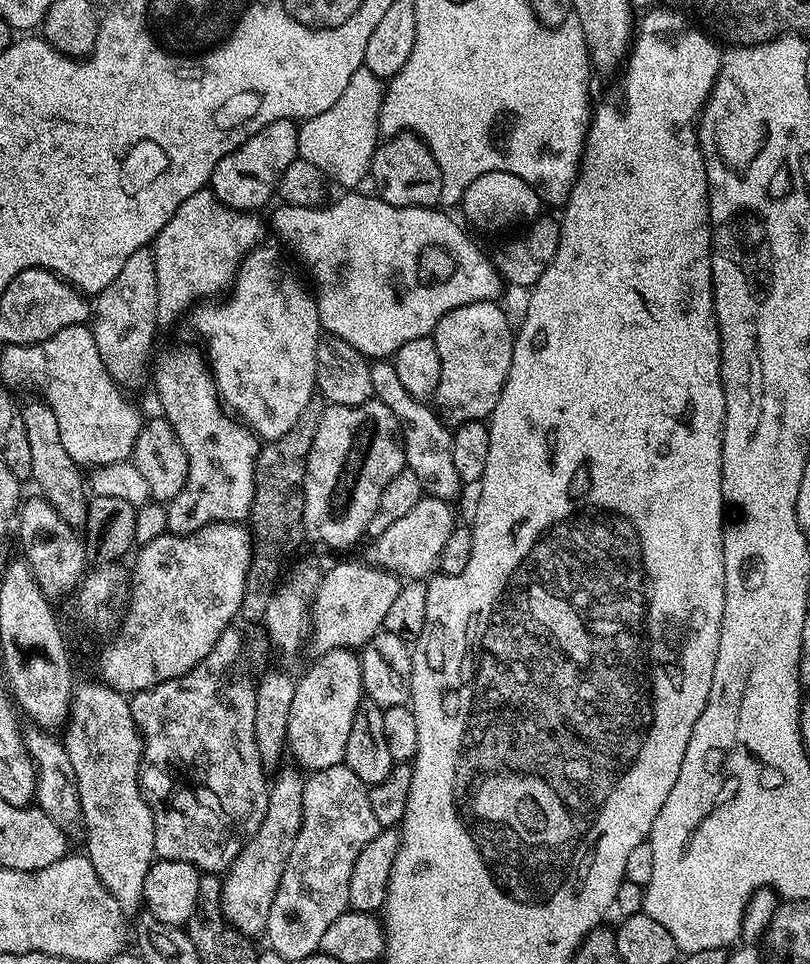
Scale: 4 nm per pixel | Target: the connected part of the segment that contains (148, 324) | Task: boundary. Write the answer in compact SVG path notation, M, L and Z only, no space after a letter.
M139 248L122 266L118 278L106 286L94 300L94 311L90 316L92 337L98 346L98 354L102 354L102 362L113 380L125 389L136 388L144 380L144 363L156 338L158 325L158 274L154 270L154 258L148 248Z

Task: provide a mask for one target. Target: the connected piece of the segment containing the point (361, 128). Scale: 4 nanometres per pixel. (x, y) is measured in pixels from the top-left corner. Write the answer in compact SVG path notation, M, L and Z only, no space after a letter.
M365 65L360 66L350 77L340 98L334 102L329 110L314 118L303 121L299 126L298 148L299 159L312 162L318 166L331 181L336 180L344 190L354 190L371 175L373 154L380 143L380 112L381 103L384 101L385 85L383 81L374 75Z

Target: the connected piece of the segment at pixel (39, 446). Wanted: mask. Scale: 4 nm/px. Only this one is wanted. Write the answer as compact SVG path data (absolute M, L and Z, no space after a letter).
M36 398L21 407L22 422L26 425L26 438L30 441L30 477L31 483L36 483L39 495L48 500L71 528L83 529L88 517L88 502L90 491L84 485L86 472L81 465L70 458L66 446L62 446L62 433L58 430L58 418L54 418L54 410L43 399Z

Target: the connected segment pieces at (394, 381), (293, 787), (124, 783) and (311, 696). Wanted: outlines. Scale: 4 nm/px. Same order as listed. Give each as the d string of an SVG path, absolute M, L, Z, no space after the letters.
M380 358L371 365L371 369L375 399L390 406L400 424L405 465L414 470L418 482L422 482L424 493L439 500L455 501L455 496L462 491L462 485L458 470L454 470L454 457L450 455L453 429L425 401L410 398L410 393L402 387L402 382L398 382L395 363Z
M291 767L282 769L276 780L274 776L268 789L268 805L262 826L249 836L238 858L234 858L222 876L220 908L224 918L249 938L263 937L266 933L270 906L274 902L282 870L286 870L286 862L290 862L290 850L294 850L294 838L298 838L298 830L302 826L302 790L306 776L299 767Z
M101 682L77 683L72 693L72 712L63 729L62 741L66 753L70 756L71 765L74 766L74 774L77 776L86 841L88 840L88 849L86 849L88 861L94 866L102 886L106 886L114 902L118 902L125 917L135 917L144 903L143 883L146 880L147 871L157 859L157 855L152 807L148 804L148 799L144 797L144 791L140 789L144 741L132 717L129 697L121 692L115 692Z
M335 648L315 658L304 677L295 681L286 741L287 751L297 760L293 761L308 774L344 763L350 726L354 726L354 714L365 699L360 657L353 649Z

